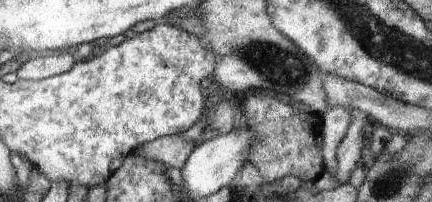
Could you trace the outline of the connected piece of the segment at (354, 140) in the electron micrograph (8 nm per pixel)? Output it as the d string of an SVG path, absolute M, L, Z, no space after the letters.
M357 109L349 111L351 112L351 124L337 149L337 168L333 174L338 185L349 184L352 172L363 164L363 150L367 143L364 137L364 127L370 121L369 117Z

